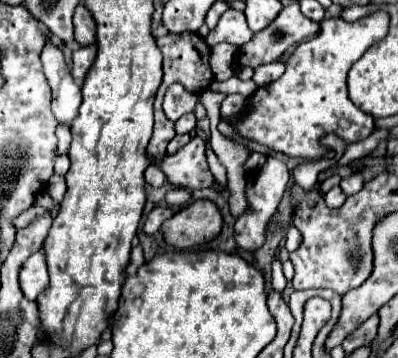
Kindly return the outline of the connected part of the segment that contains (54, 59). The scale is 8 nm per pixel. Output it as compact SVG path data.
M47 40L41 52L41 62L49 86L53 90L53 114L57 122L71 124L81 104L81 88L71 78L71 70L63 60L63 52L53 40Z

